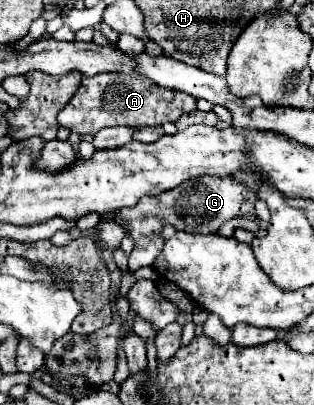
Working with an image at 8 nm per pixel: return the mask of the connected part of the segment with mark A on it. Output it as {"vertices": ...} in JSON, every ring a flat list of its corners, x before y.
{"vertices":[[100,73,96,77,84,77,76,95,58,113,58,123,70,131,82,135,96,135,104,127,146,127,164,125,168,121,178,121,180,115,194,111,196,99,192,95,164,89,146,77,128,77,124,73]]}

